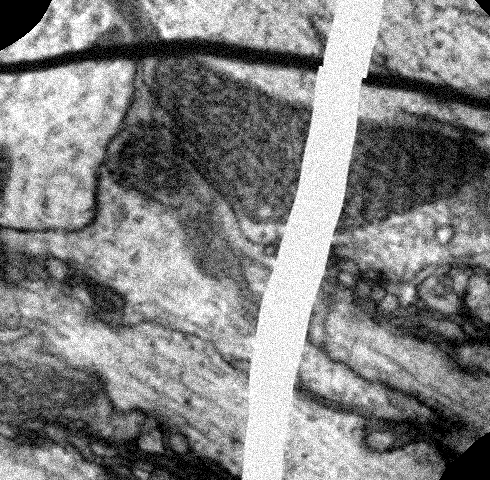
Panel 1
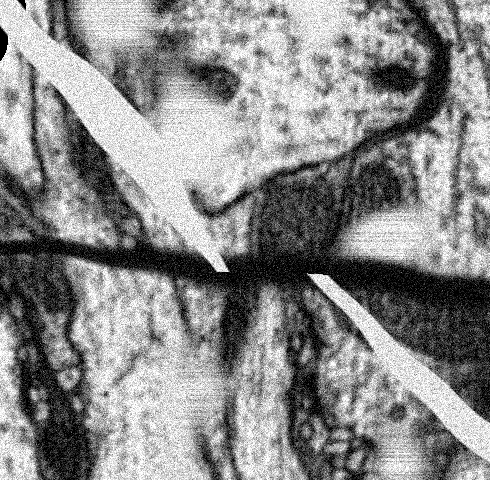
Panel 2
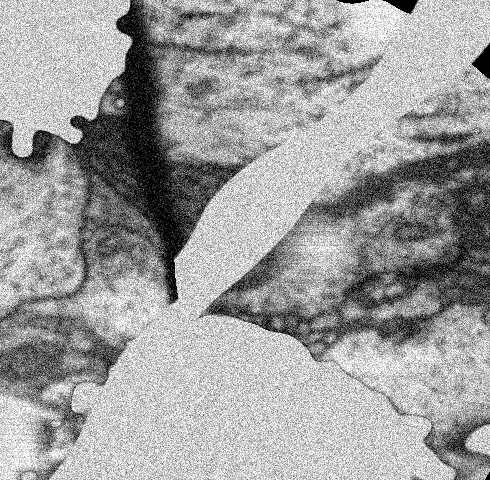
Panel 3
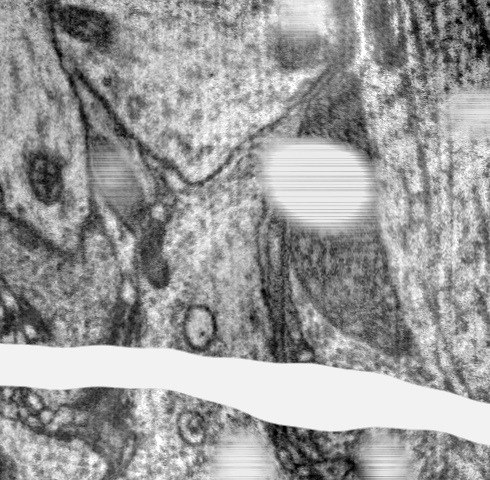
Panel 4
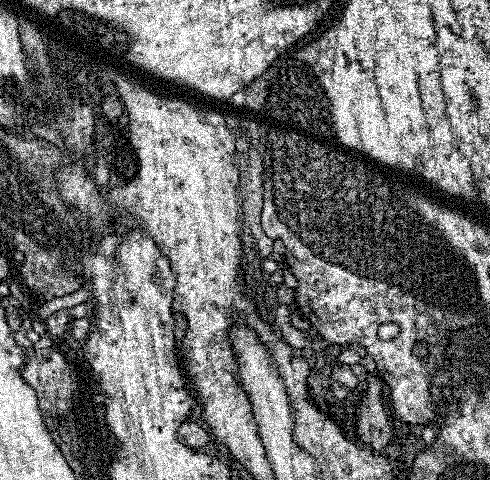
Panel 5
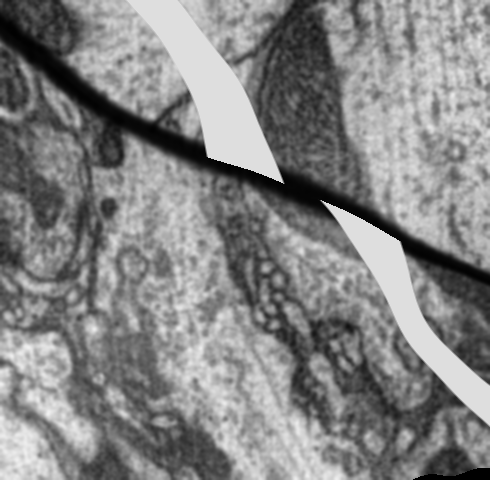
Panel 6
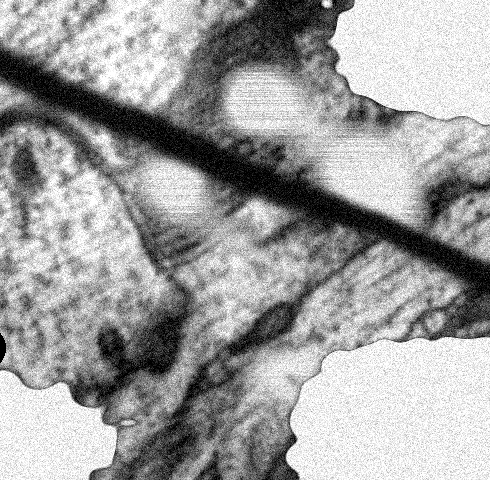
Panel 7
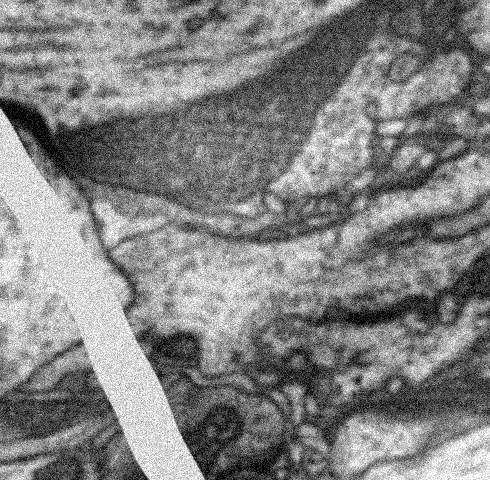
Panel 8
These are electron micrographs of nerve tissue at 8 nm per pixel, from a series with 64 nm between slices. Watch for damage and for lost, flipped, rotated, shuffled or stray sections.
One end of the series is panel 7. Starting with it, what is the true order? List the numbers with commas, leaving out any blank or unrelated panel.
7, 2, 1, 5, 8, 6, 3, 4

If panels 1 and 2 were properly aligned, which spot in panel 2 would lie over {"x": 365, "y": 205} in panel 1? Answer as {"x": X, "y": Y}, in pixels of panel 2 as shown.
{"x": 382, "y": 308}

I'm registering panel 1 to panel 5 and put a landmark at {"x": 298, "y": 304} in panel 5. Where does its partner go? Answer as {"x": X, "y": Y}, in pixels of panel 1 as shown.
{"x": 365, "y": 277}

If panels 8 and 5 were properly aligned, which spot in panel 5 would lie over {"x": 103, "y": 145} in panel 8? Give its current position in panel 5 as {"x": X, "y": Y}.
{"x": 300, "y": 92}

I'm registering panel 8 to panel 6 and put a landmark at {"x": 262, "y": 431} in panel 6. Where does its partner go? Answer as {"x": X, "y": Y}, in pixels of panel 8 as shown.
{"x": 456, "y": 215}

